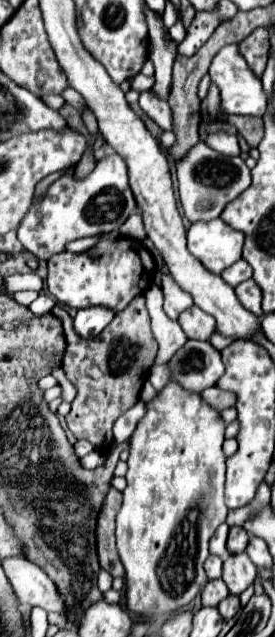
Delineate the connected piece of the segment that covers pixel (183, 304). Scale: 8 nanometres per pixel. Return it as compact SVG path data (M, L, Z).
M167 274L161 276L161 288L165 294L165 314L169 318L177 320L183 310L193 306L193 298L187 292L183 292L171 276L167 276Z

